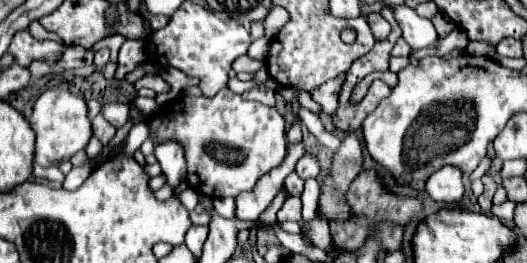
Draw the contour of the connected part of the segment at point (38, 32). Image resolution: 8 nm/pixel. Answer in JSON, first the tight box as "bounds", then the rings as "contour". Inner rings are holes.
{"bounds":[28,20,63,43],"contour":[[[38,20],[33,21],[29,25],[28,29],[29,29],[31,35],[38,40],[51,39],[51,40],[57,41],[58,43],[63,43],[63,40],[57,34],[54,35],[54,34],[48,32],[38,22]]]}

